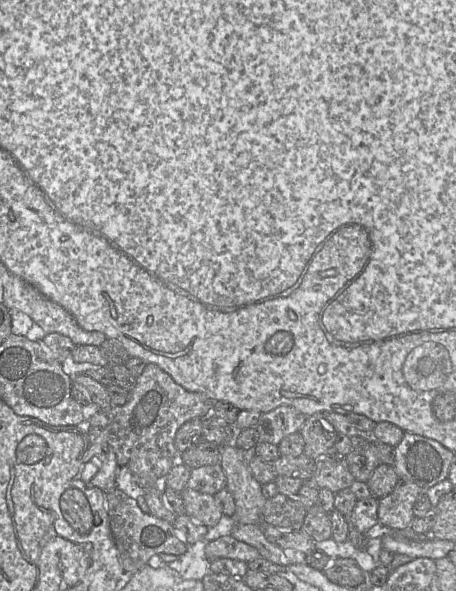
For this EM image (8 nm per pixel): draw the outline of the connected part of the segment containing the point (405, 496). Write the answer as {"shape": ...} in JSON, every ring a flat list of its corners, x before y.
{"shape":[[399,479,395,489,378,500,379,528,410,530,414,519,413,507,422,492,417,485]]}

